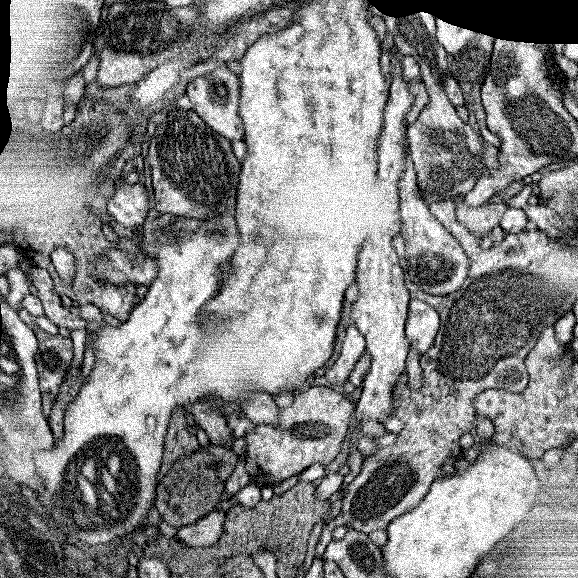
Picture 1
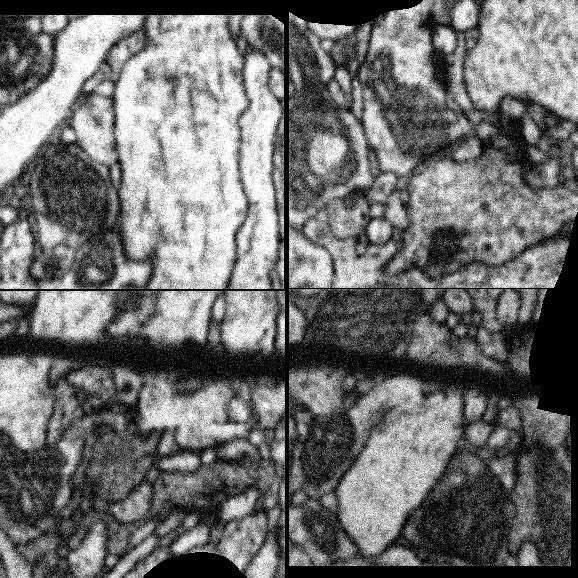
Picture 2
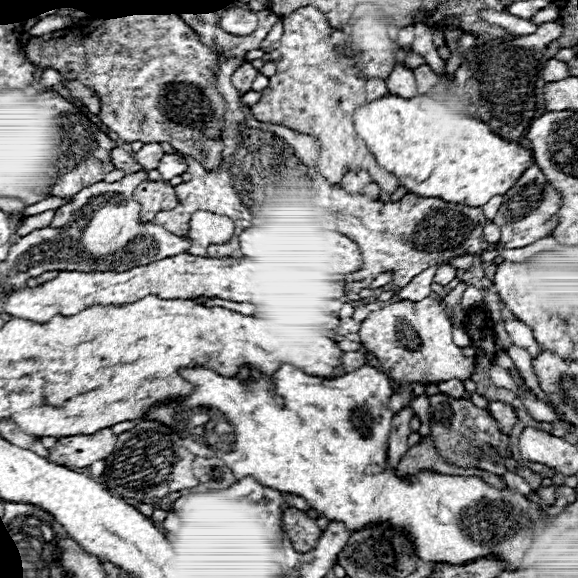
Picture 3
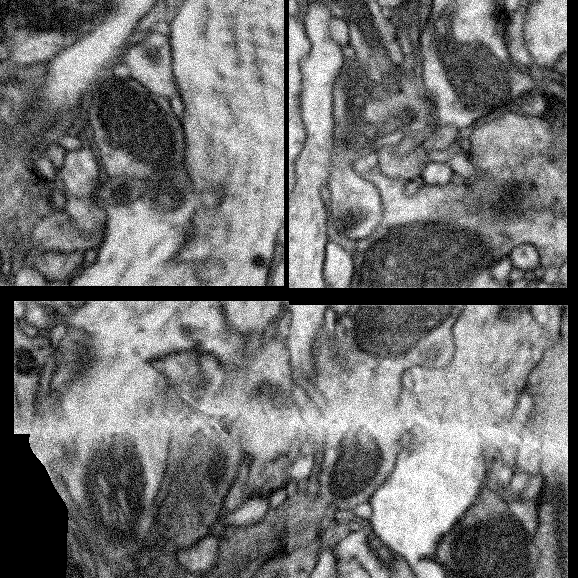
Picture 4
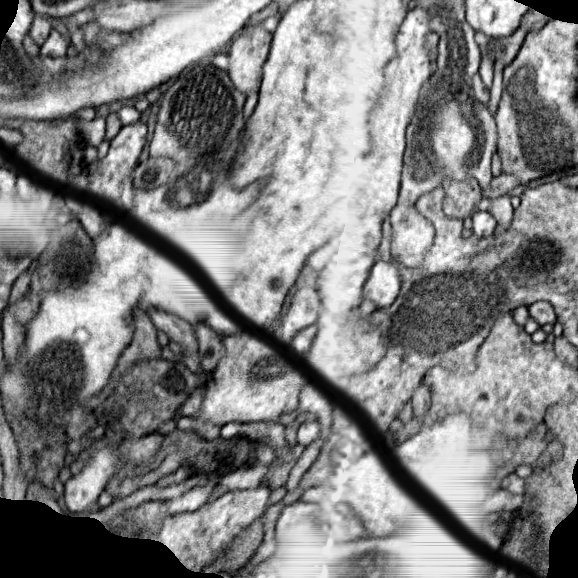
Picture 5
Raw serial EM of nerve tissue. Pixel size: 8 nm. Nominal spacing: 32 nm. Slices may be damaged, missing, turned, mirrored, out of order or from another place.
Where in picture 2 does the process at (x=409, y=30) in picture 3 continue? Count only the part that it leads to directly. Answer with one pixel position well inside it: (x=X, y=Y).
(x=511, y=417)

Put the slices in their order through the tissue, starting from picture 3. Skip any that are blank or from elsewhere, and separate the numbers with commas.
3, 5, 2, 4, 1

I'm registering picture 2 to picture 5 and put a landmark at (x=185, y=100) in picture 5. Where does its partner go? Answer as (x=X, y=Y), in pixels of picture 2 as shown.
(x=53, y=185)

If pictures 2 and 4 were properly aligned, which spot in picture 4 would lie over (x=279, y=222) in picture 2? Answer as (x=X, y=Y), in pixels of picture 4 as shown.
(x=335, y=150)

